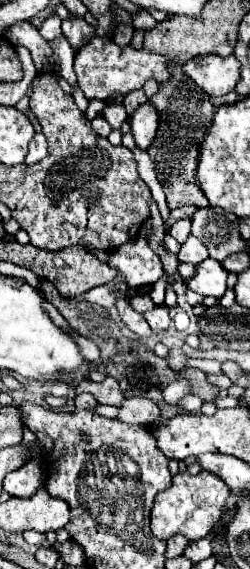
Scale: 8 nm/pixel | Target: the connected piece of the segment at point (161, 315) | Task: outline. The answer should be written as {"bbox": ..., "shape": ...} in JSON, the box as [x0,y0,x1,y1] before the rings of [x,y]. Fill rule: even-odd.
{"bbox":[144,306,170,332],"shape":[[[156,306],[154,310],[144,312],[144,318],[150,324],[152,332],[166,332],[170,326],[170,314],[166,306]]]}

